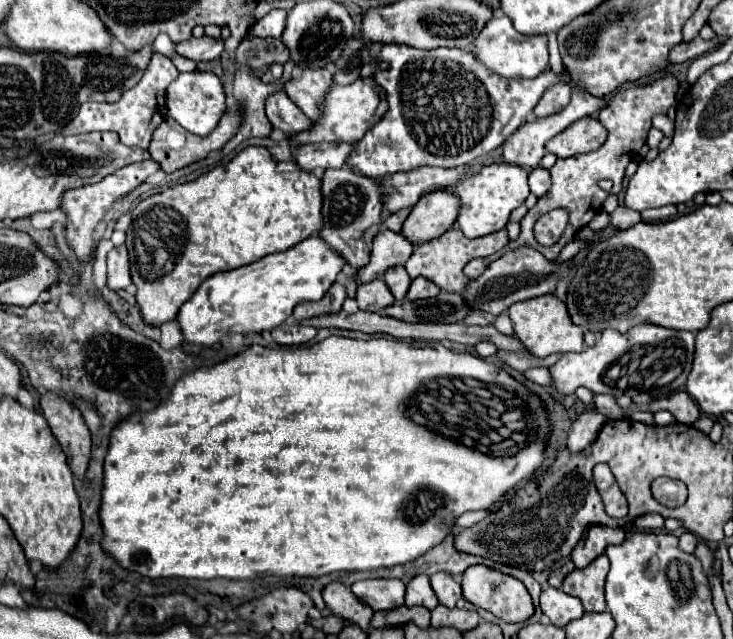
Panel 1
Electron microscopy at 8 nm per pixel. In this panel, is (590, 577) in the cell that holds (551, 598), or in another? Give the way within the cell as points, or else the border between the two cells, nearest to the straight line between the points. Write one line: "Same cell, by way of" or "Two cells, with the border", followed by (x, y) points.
Two cells, with the border (562, 588), (564, 593), (582, 600), (585, 612)

